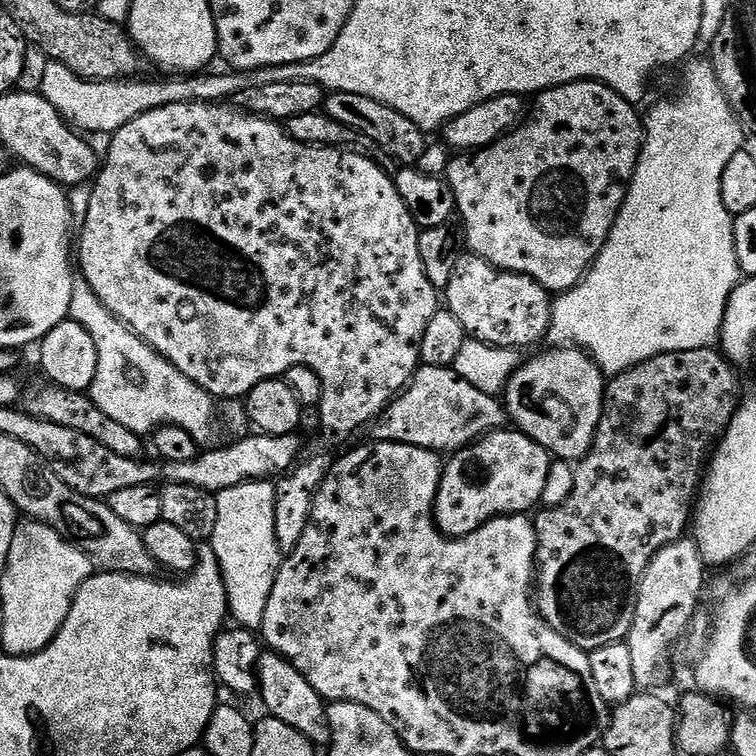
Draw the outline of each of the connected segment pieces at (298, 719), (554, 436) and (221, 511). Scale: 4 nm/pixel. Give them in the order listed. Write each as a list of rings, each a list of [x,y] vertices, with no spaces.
[[[271,650],[261,651],[256,666],[256,677],[259,680],[258,696],[264,699],[267,715],[286,722],[286,726],[294,726],[298,734],[302,734],[317,746],[327,745],[332,738],[332,728],[328,725],[328,710],[324,697],[306,682],[306,678],[284,657]]]
[[[556,346],[548,351],[552,352],[521,363],[508,379],[502,403],[511,423],[542,445],[557,461],[579,462],[590,450],[602,418],[606,377],[592,357],[581,349]]]
[[[251,480],[215,493],[218,526],[214,526],[210,546],[222,570],[228,595],[228,611],[241,629],[263,629],[266,602],[280,573],[282,553],[274,538],[275,493],[276,485],[272,480]]]

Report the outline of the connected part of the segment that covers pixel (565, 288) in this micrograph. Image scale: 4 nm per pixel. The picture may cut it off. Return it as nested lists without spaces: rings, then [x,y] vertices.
[[[579,80],[573,84],[548,88],[539,93],[531,101],[530,115],[527,119],[489,148],[482,148],[471,154],[453,155],[453,160],[448,164],[446,179],[456,199],[456,210],[462,221],[462,240],[467,251],[471,255],[482,258],[487,264],[499,268],[501,272],[516,272],[519,276],[528,276],[531,280],[536,280],[552,294],[569,292],[573,286],[581,283],[608,240],[610,230],[622,210],[622,202],[628,193],[628,184],[632,181],[632,175],[640,157],[640,148],[644,145],[642,116],[636,111],[633,105],[627,104],[617,92],[610,90],[605,84],[599,84],[597,80]]]

